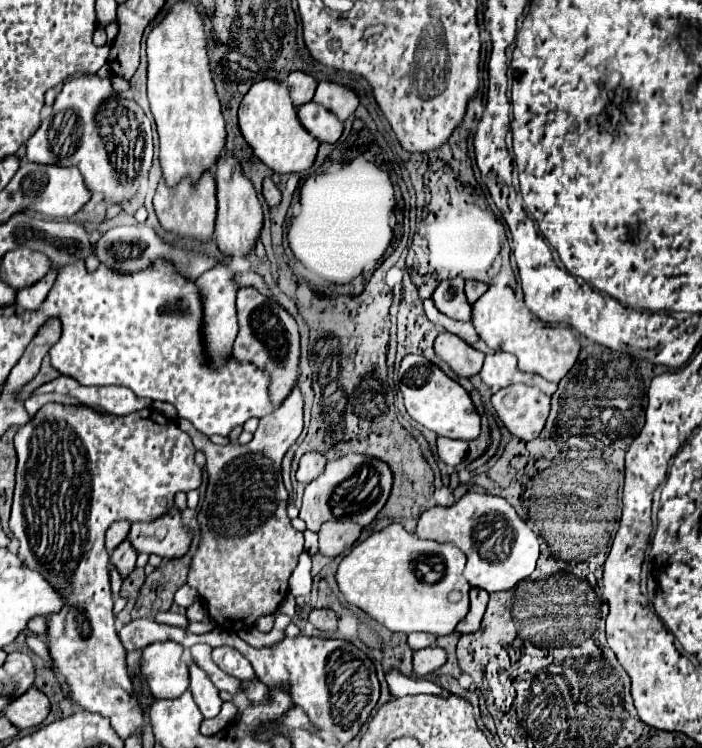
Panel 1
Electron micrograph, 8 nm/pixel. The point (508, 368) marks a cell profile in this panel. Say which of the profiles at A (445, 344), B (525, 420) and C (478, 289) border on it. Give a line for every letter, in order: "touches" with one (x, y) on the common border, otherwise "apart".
A: touches (482, 363)
B: touches (524, 384)
C: apart

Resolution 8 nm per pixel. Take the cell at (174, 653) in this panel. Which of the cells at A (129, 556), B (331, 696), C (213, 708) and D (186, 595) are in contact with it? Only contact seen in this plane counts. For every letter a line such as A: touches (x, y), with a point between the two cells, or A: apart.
A: apart
B: touches (163, 641)
C: touches (189, 678)
D: apart

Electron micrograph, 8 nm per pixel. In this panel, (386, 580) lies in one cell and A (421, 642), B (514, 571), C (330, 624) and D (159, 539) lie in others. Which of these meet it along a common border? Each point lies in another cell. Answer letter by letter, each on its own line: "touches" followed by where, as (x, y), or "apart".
A: touches (423, 632)
B: touches (457, 547)
C: apart
D: apart

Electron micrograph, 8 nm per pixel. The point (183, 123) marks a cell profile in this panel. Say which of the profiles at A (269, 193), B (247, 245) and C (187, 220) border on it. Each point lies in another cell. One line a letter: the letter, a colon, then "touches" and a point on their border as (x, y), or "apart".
A: apart
B: touches (217, 162)
C: touches (185, 179)

